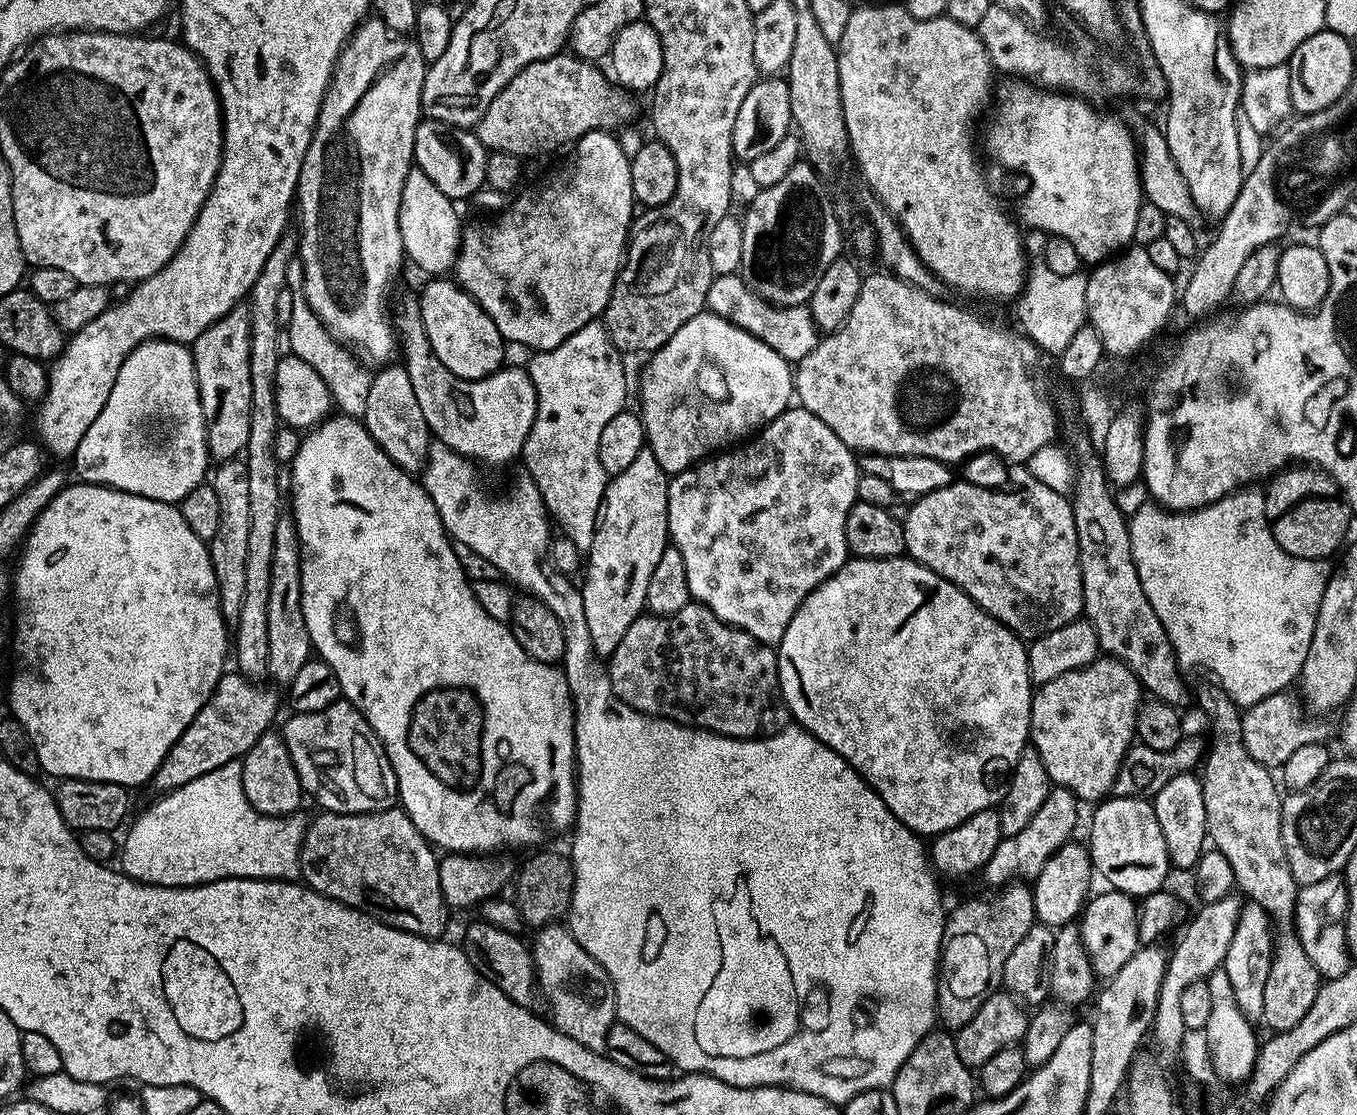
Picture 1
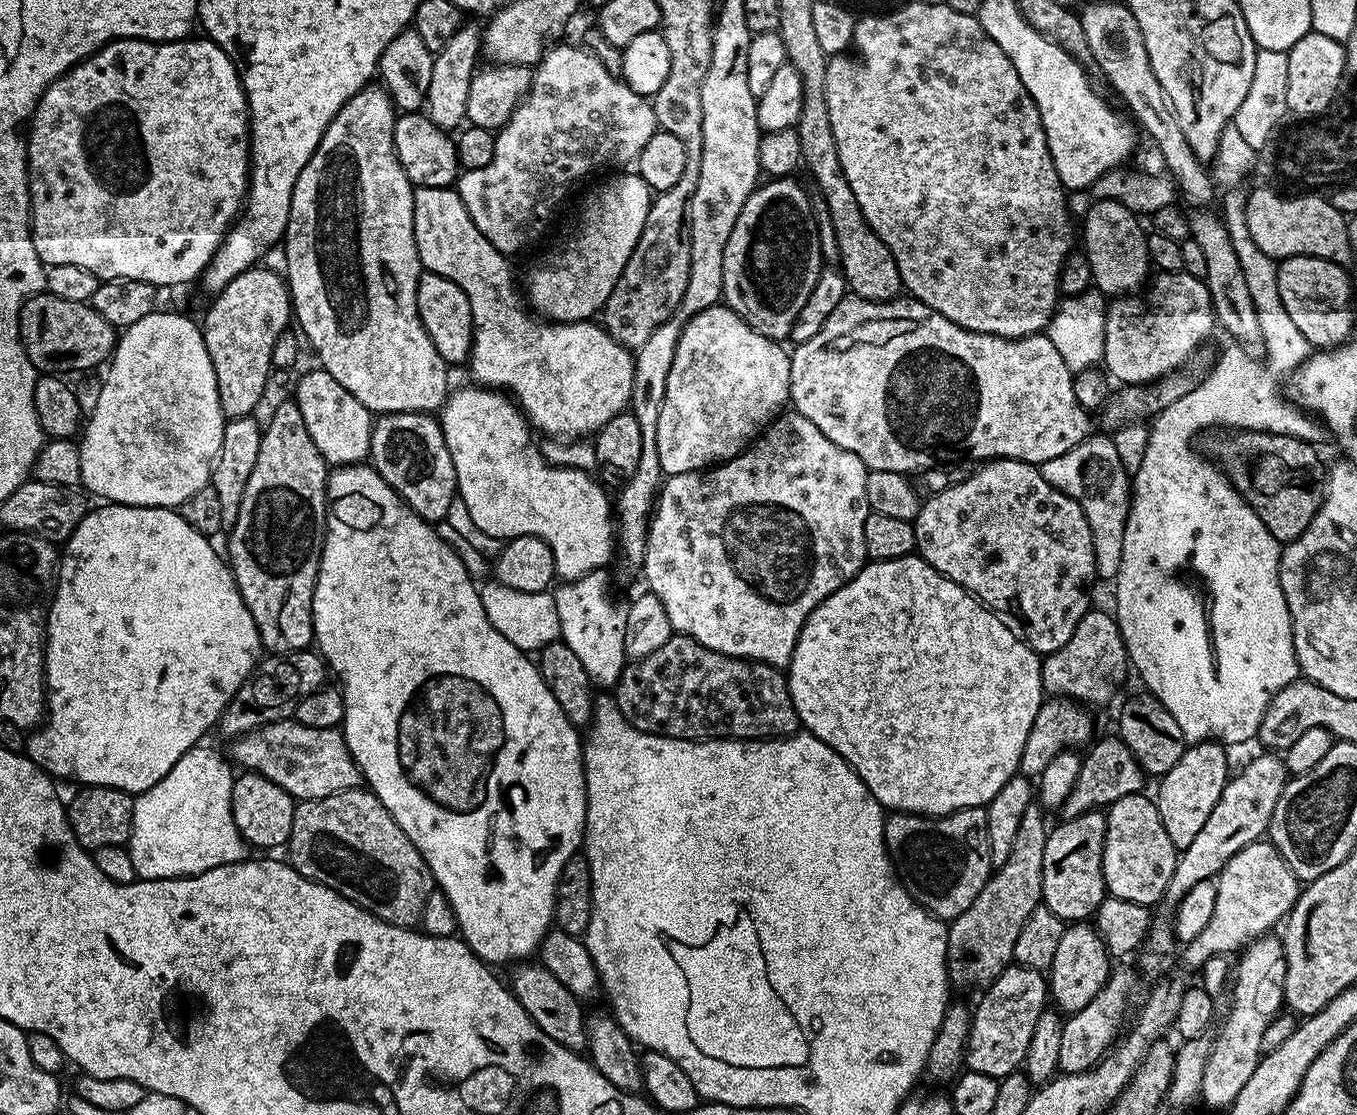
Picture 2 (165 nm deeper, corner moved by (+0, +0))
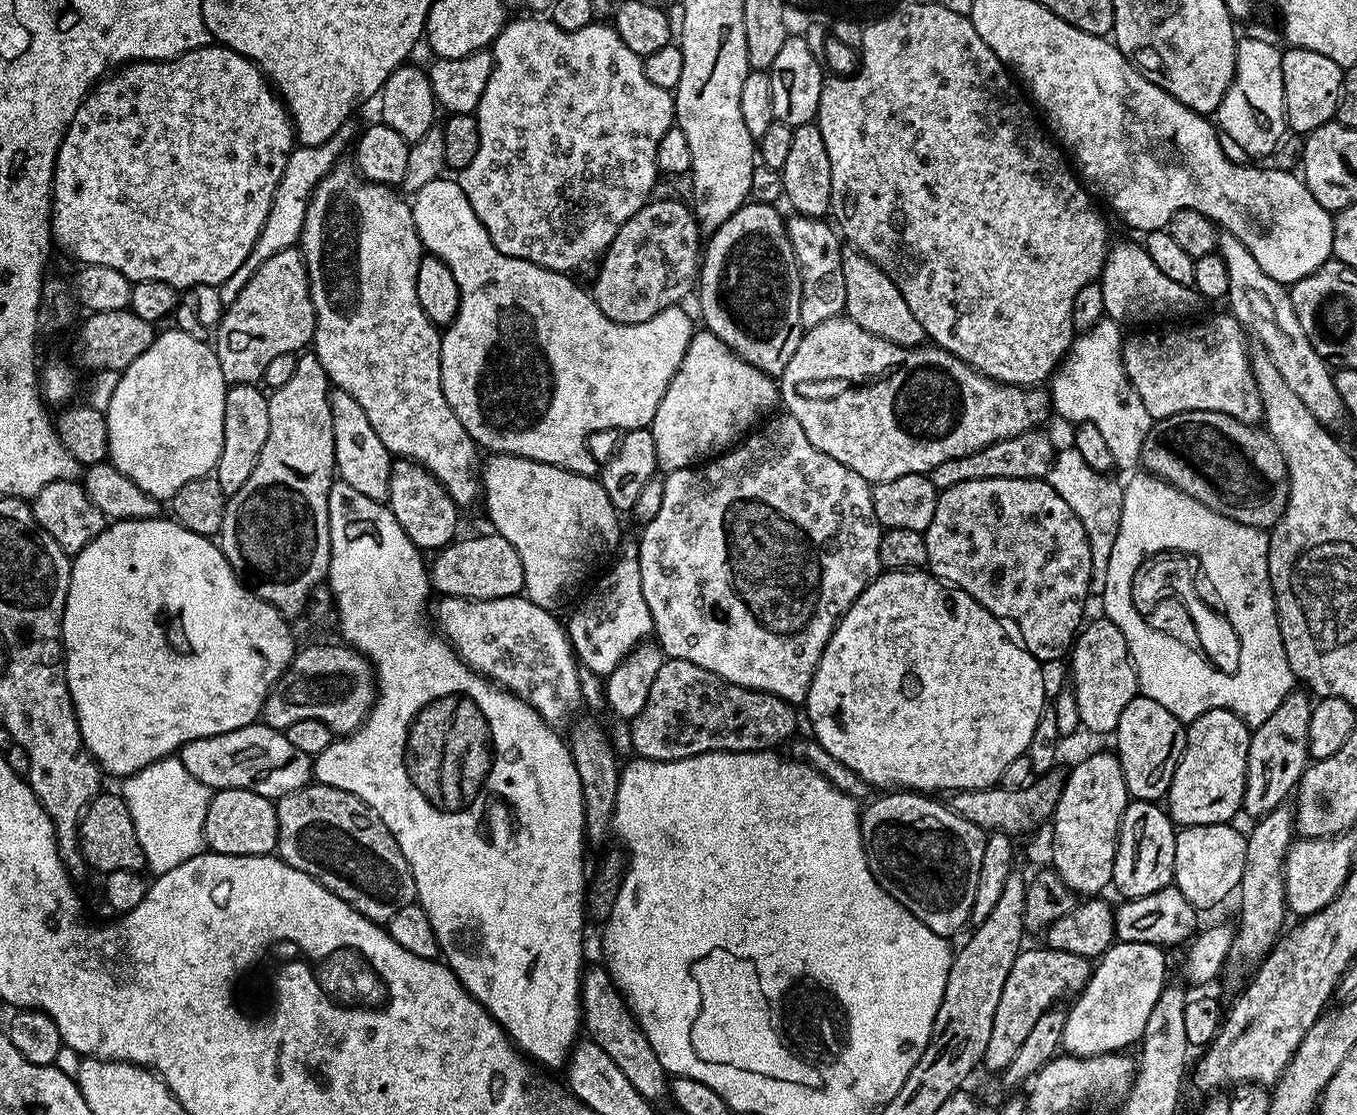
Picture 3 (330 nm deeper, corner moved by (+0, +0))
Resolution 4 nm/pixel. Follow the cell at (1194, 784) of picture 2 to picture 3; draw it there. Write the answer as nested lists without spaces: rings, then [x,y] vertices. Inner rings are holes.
[[[1219,708],[1187,725],[1184,753],[1168,787],[1166,811],[1172,823],[1185,828],[1227,824],[1244,807],[1246,772],[1252,732],[1244,719]]]

